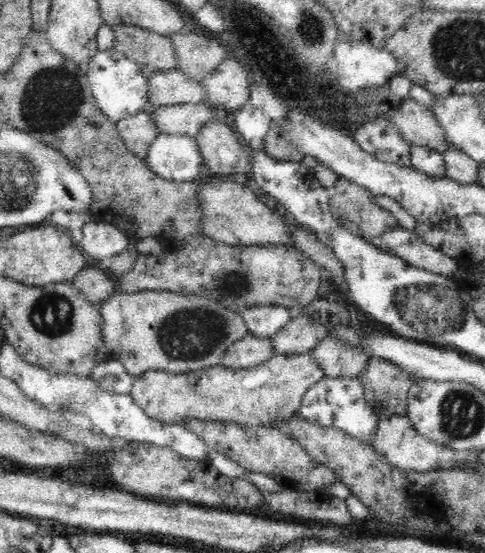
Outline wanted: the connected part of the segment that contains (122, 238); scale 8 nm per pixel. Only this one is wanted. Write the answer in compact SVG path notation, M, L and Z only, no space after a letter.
M88 219L82 226L82 241L79 243L80 248L87 254L105 260L106 262L113 255L125 250L125 247L131 243L129 237L113 225L103 223L94 219Z

